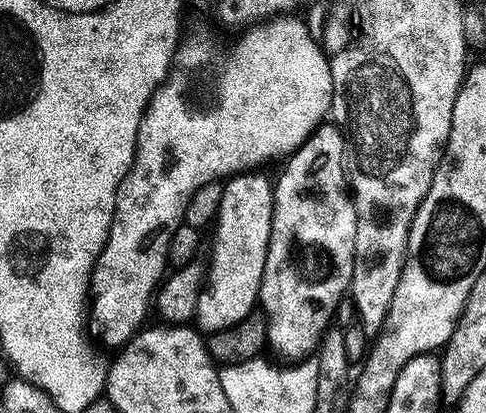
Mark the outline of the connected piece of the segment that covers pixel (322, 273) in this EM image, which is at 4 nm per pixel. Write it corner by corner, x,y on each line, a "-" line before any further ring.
323,123
314,130
311,137
307,139
299,149
285,158
286,166
282,169
278,181
273,182
274,187
274,210
272,211
272,235
268,241
268,259
264,259
264,279
260,283
258,300
261,312
265,315
266,326
269,331
268,345
272,350
283,353
286,359
302,359
313,354
317,350
323,333
331,324
330,316
334,313
334,308
341,303
342,297
347,296
350,280
352,279
352,263
354,262
354,244
356,243
356,211
354,210
354,198
348,188
348,142
343,130
334,123

